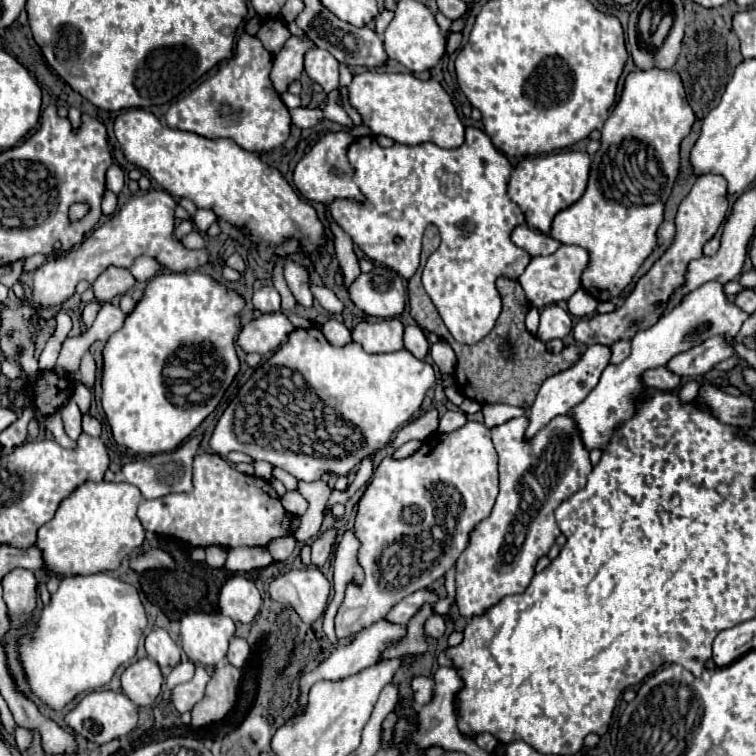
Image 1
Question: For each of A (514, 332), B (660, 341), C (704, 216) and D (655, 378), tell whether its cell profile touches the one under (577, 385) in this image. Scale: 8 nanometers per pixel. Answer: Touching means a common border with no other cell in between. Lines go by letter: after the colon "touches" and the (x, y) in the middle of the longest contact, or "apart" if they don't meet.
A: touches (554, 375)
B: touches (590, 390)
C: touches (597, 344)
D: apart

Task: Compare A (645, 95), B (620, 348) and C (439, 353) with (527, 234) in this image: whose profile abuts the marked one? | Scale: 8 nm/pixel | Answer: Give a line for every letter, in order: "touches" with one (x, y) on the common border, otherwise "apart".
A: touches (554, 239)
B: apart
C: apart

